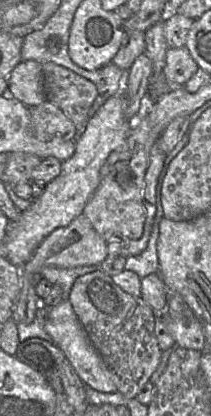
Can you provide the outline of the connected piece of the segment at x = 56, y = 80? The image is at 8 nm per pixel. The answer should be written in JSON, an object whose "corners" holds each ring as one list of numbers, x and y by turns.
{"corners":[[53,62,42,64,46,100,60,108,72,121,76,138,89,120,89,109,98,95,94,83]]}

